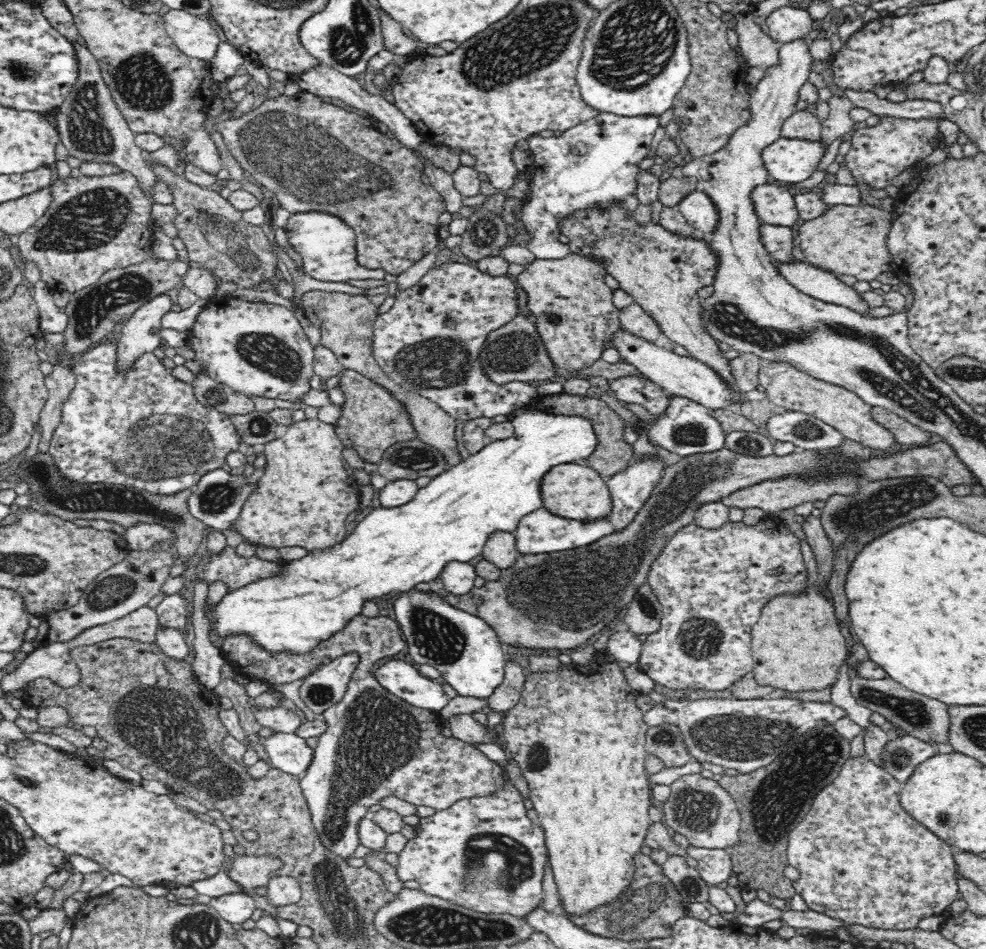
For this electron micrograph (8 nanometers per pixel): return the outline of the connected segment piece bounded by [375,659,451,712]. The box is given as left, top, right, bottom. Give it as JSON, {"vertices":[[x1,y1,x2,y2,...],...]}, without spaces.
{"vertices":[[390,659,376,670,375,675,385,690,414,707,440,712,451,700,440,683,422,676,404,660]]}

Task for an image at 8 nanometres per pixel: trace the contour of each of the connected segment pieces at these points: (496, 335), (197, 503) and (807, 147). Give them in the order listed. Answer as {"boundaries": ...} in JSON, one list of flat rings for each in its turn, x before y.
{"boundaries":[[[518,315,504,326,496,329,488,334,485,344,478,354,482,370,492,383,504,386,514,381,525,383,531,380,543,381,552,378,557,373,552,365,552,359,548,358,544,344,537,334,532,318]],[[227,468,216,469,200,478,200,481,188,489,188,511,196,519,202,521,204,526,222,531,231,528,235,524,235,520,240,516,242,507,246,499,257,489,260,480,250,483,247,476,243,476,241,472,233,472]],[[780,137,776,142,764,146,760,155,770,178,794,184,810,178,824,153,820,141]]]}

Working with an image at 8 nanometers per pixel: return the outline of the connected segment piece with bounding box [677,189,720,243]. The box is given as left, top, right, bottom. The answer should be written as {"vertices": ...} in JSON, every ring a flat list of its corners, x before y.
{"vertices":[[696,189,686,194,677,206,684,219,688,221,688,225,702,232,709,243,720,226,720,213,712,198,709,198,704,191]]}

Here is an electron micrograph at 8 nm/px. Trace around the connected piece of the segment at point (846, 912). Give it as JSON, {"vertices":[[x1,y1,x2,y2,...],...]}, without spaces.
{"vertices":[[866,756,848,760,841,766,840,774,828,786,824,786,812,800,812,806,808,808,808,813,804,819,789,832,789,841,787,846,787,859,789,864,799,870,799,877,792,880,792,886,795,894,800,895,808,909,826,915,830,918,842,921,846,925,862,925,864,927,884,930,908,930,916,929,918,920,940,914,948,908,954,900,958,900,958,883,956,883,957,862,953,855,953,847,946,841,938,838,938,835,927,830,920,822,917,822,906,809,901,805,899,799,899,790,902,784,879,767,871,762]]}

